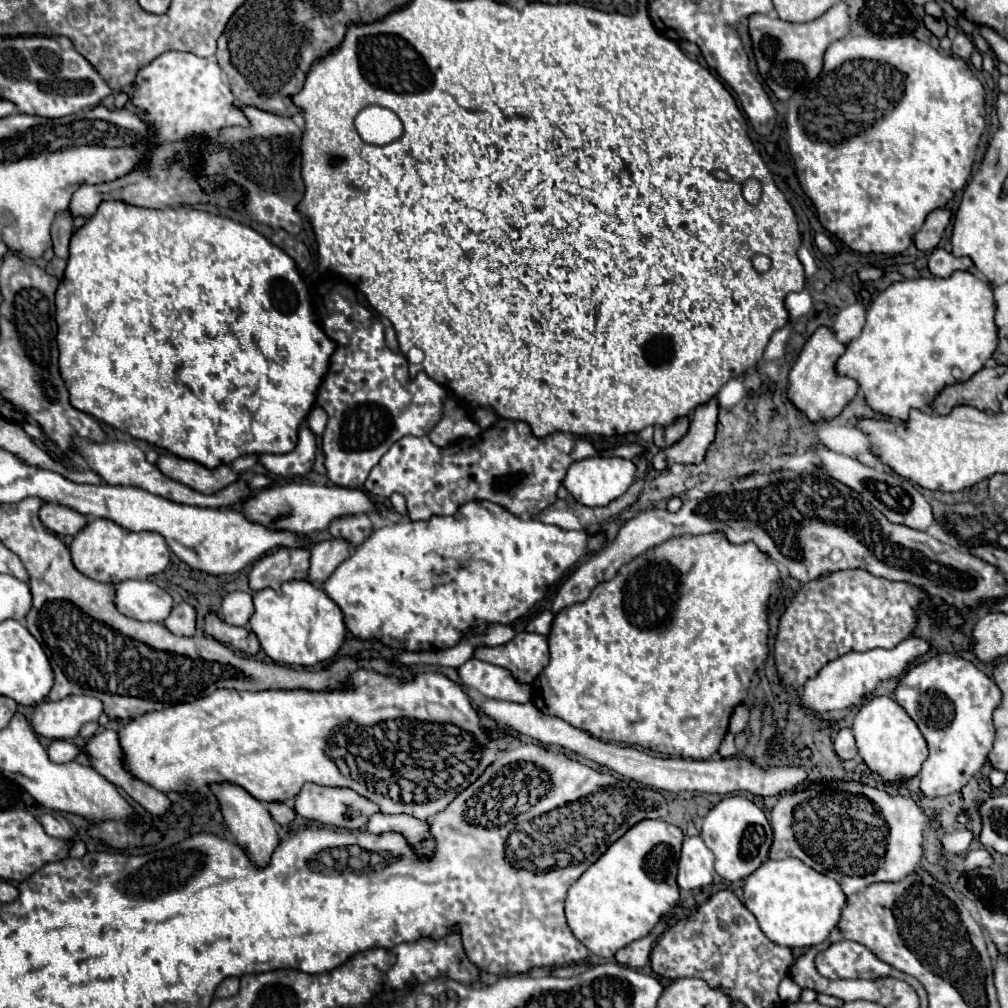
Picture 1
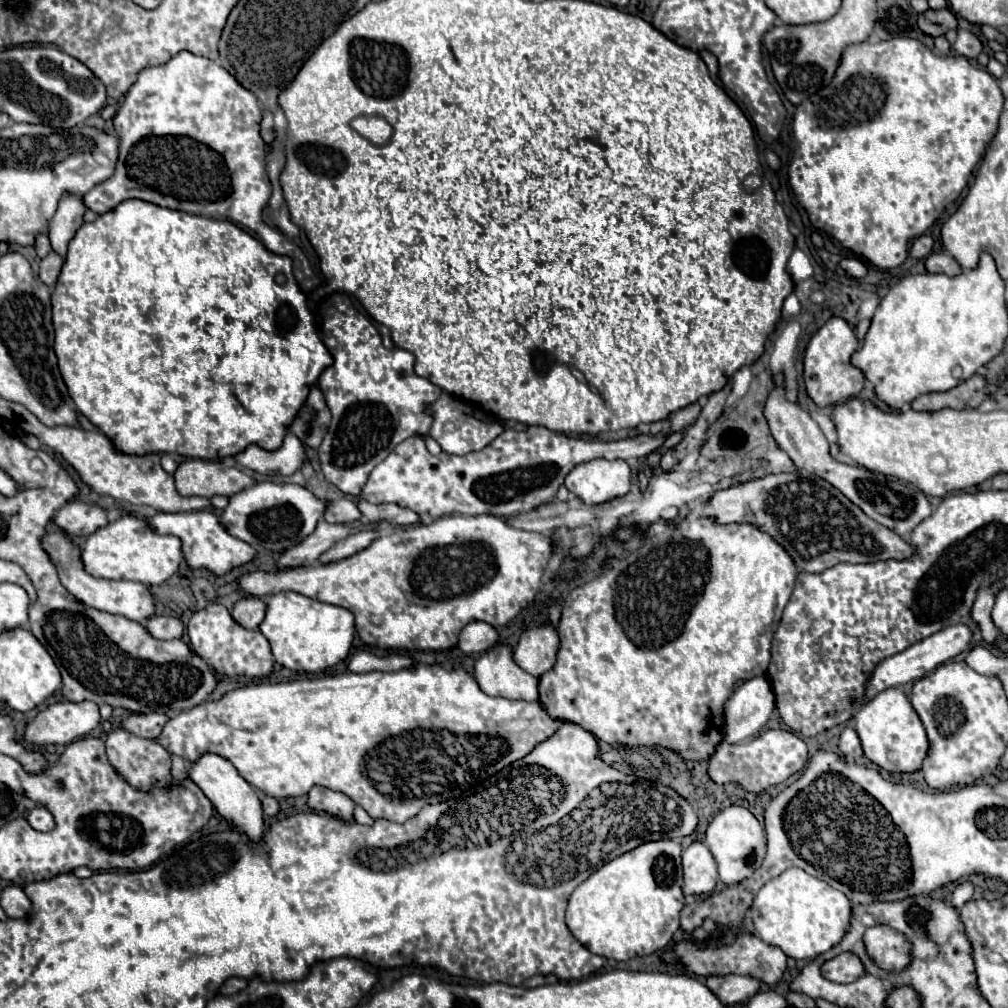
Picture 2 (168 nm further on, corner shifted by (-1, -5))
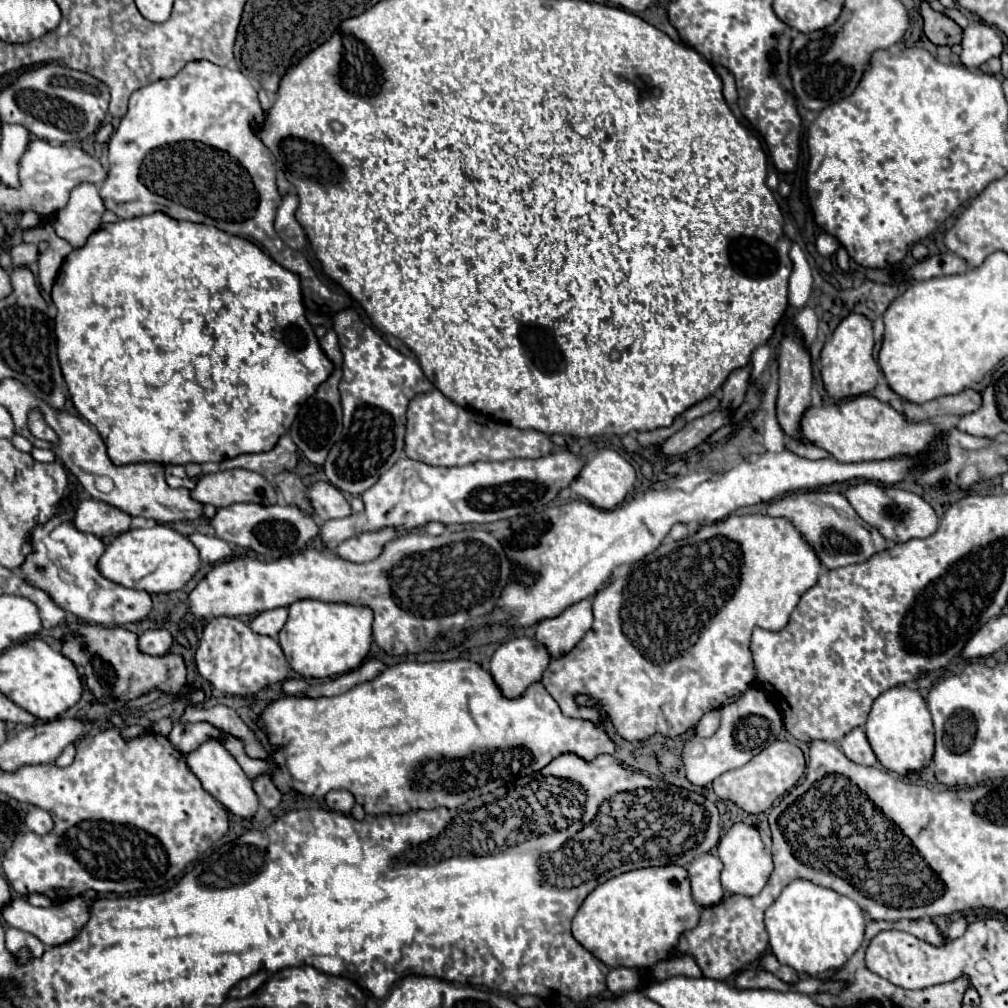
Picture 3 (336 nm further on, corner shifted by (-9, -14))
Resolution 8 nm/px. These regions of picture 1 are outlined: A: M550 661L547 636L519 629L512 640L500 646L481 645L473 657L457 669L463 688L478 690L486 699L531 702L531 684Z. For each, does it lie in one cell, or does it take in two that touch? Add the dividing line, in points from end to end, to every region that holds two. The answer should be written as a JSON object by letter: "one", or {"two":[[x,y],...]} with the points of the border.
{"A":{"two":[[473,657],[505,667],[519,683],[530,685]]}}

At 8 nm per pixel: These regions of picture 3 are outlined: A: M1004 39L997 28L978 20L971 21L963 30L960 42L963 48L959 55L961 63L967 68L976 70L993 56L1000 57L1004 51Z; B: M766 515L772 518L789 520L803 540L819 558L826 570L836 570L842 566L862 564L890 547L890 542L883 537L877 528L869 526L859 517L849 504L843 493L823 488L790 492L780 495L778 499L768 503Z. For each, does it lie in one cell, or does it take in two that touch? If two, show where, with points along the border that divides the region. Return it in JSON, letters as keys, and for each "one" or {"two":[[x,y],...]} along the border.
{"A":"one","B":"one"}

